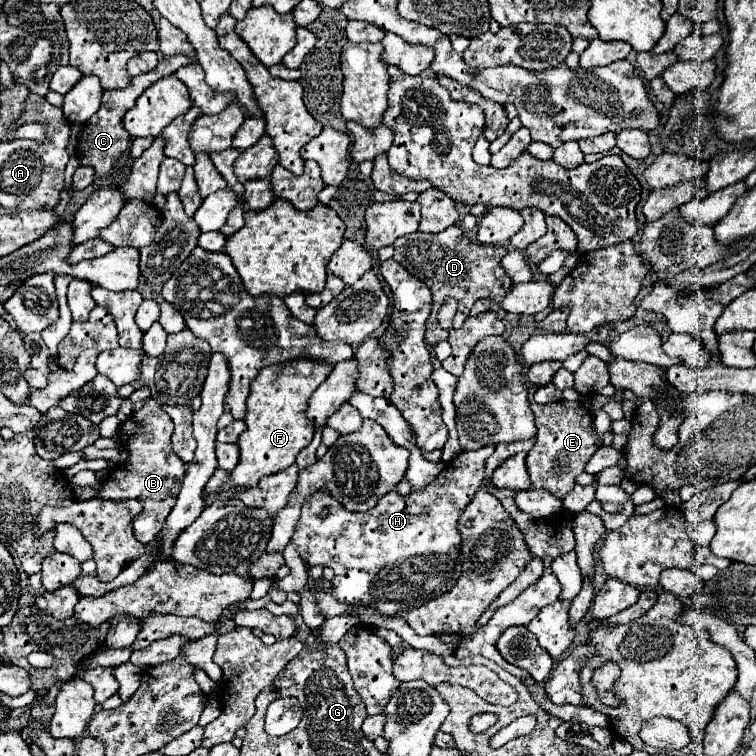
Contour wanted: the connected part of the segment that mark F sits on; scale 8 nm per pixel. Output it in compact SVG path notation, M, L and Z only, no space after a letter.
M294 359L287 363L265 367L251 383L251 395L247 399L245 425L247 431L239 435L239 463L231 471L231 479L237 487L255 487L261 477L279 473L295 463L295 457L313 439L313 427L305 419L305 409L311 393L327 379L331 365L309 359Z

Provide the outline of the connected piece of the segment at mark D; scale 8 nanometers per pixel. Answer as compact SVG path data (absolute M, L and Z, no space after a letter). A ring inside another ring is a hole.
M455 225L447 227L445 231L435 233L435 235L421 233L421 231L403 235L393 243L393 249L395 249L393 259L397 263L401 263L411 275L421 279L431 289L433 309L427 319L429 335L425 335L425 341L429 345L435 345L437 341L447 339L447 329L443 329L437 323L437 313L447 297L453 297L459 301L459 309L453 317L453 327L459 329L475 301L493 299L495 303L501 303L503 297L507 295L507 291L511 289L511 279L499 265L501 257L507 253L507 249L503 245L477 245ZM489 269L493 269L493 273Z

